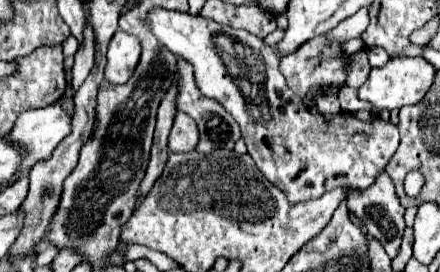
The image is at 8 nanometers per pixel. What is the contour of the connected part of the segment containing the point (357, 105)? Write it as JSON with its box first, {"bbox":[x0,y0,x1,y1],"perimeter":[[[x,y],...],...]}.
{"bbox":[338,86,372,112],"perimeter":[[[349,86],[342,88],[338,94],[341,110],[344,112],[354,111],[354,109],[363,109],[364,107],[372,107],[368,101],[361,101],[357,96],[357,90]]]}

